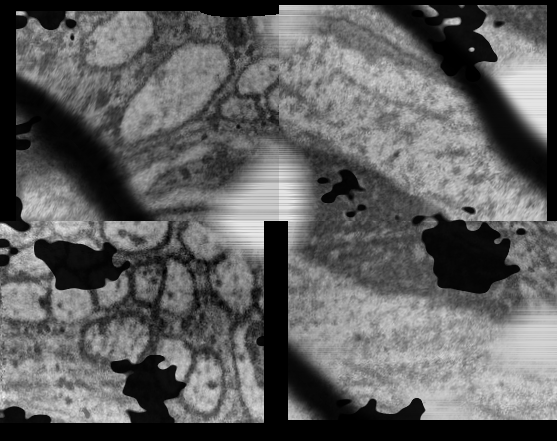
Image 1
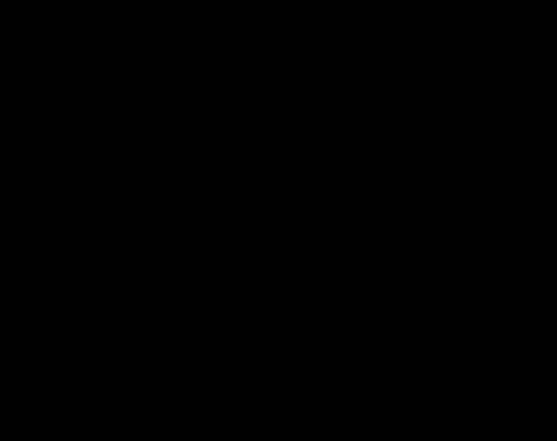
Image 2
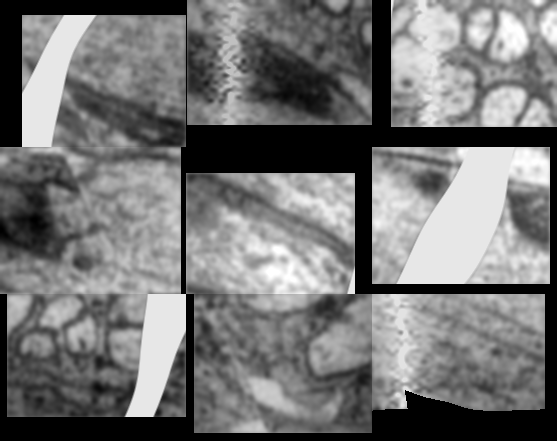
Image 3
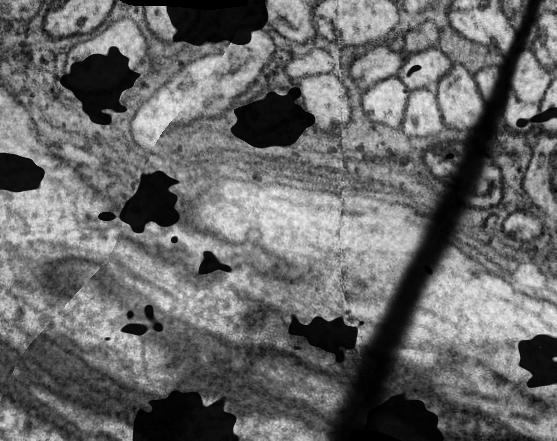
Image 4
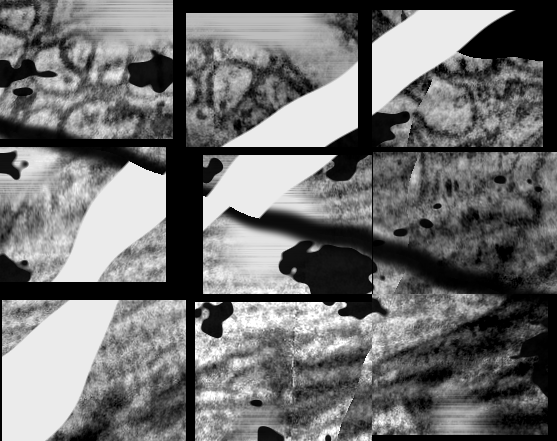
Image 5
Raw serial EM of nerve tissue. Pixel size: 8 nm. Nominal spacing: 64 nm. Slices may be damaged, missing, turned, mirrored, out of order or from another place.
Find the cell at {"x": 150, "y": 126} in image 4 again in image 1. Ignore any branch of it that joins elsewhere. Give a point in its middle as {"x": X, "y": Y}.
{"x": 181, "y": 88}

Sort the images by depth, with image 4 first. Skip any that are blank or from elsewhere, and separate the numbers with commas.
4, 5, 3, 1

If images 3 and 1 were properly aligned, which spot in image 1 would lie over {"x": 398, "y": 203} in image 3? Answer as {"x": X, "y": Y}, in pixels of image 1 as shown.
{"x": 495, "y": 34}

